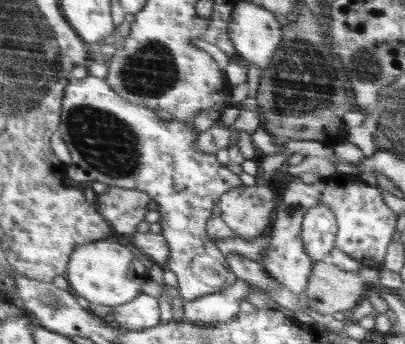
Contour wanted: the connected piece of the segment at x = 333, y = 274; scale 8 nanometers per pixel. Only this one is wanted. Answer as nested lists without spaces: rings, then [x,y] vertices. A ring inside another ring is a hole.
[[[318,261],[312,264],[309,283],[303,293],[304,300],[308,299],[310,305],[308,309],[318,311],[323,314],[333,314],[336,311],[347,311],[356,307],[360,301],[362,289],[364,289],[364,280],[367,279],[371,284],[377,284],[380,277],[380,267],[361,267],[357,272],[340,269],[339,266],[328,262]]]

